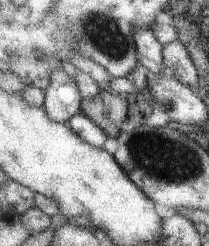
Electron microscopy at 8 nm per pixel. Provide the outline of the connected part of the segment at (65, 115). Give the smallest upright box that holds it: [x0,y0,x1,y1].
[43,70,83,124]

